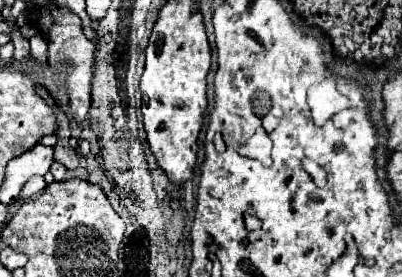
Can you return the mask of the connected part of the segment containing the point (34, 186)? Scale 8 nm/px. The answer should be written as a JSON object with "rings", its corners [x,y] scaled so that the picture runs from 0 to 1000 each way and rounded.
{"rings":[[[80,639],[75,653],[65,653],[65,668],[55,675],[55,690],[50,690],[50,726],[60,726],[60,718],[75,718],[75,711],[85,711],[85,704],[95,704],[104,682],[114,675],[114,661],[109,661],[109,639]]]}

